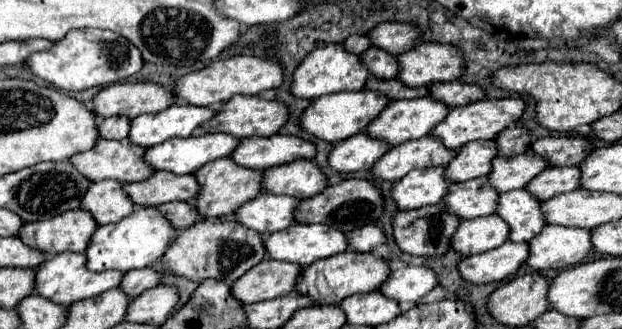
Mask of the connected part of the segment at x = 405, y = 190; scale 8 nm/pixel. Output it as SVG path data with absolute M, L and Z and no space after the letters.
M444 166L412 170L394 184L392 198L400 210L414 210L430 204L440 204L452 182L446 178Z

